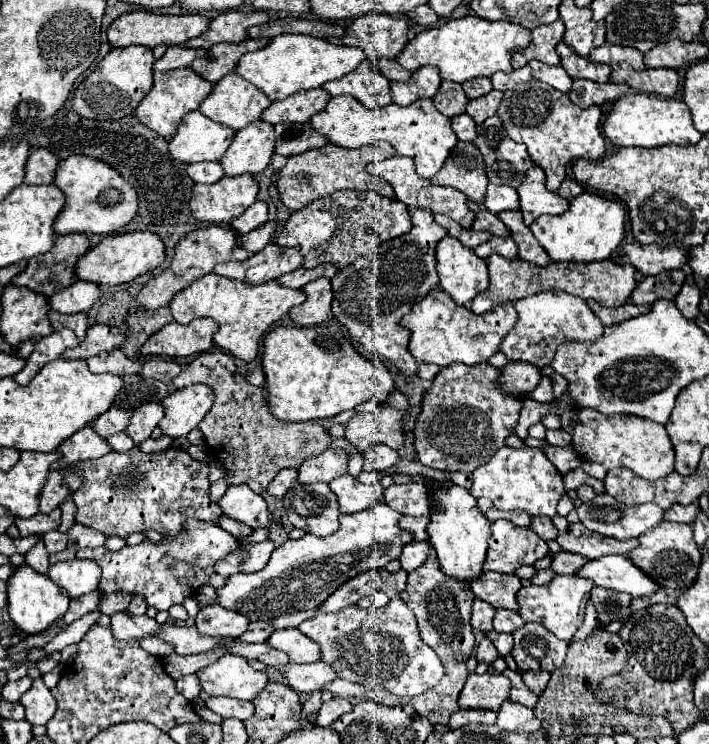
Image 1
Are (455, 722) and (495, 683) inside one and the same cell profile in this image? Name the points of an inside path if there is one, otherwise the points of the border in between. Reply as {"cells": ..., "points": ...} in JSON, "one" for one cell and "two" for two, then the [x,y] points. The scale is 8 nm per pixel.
{"cells":"two","points":[[459,709],[482,709],[496,712]]}

